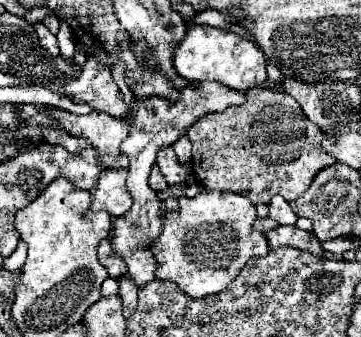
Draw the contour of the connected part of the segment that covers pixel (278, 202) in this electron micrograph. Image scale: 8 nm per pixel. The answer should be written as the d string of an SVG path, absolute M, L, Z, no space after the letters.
M274 196L270 200L270 212L268 212L268 216L272 220L276 220L278 224L296 224L296 220L298 220L296 214L292 212L290 204L282 196Z

